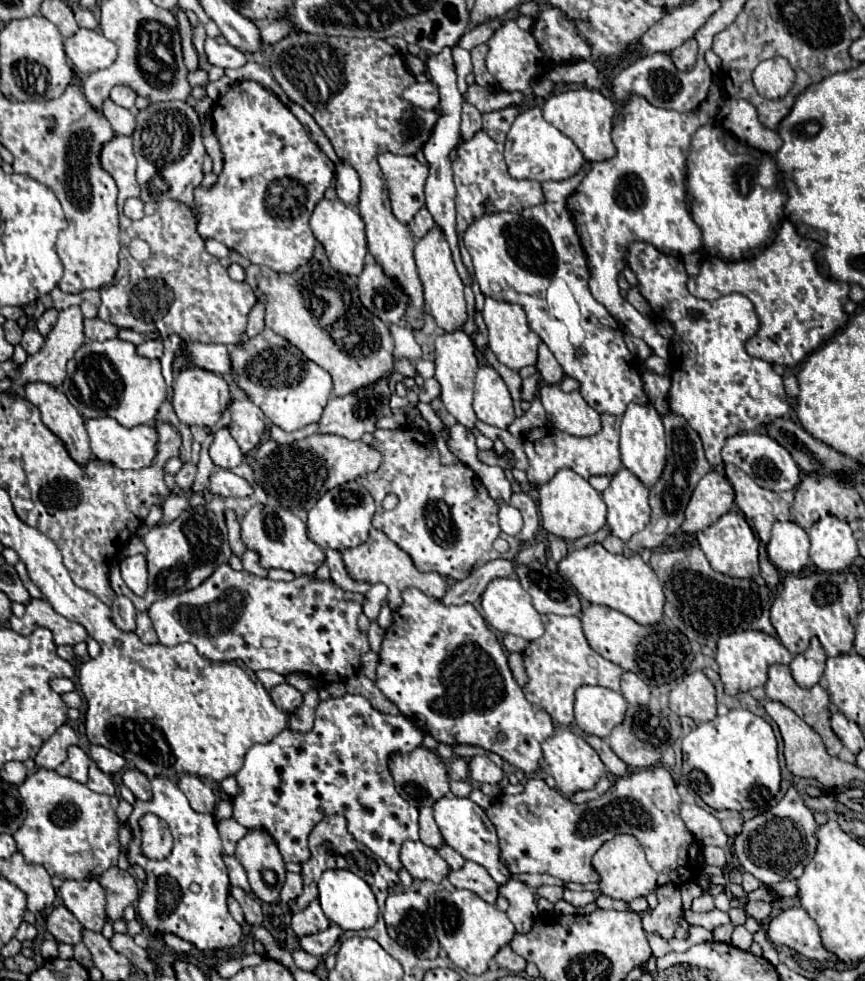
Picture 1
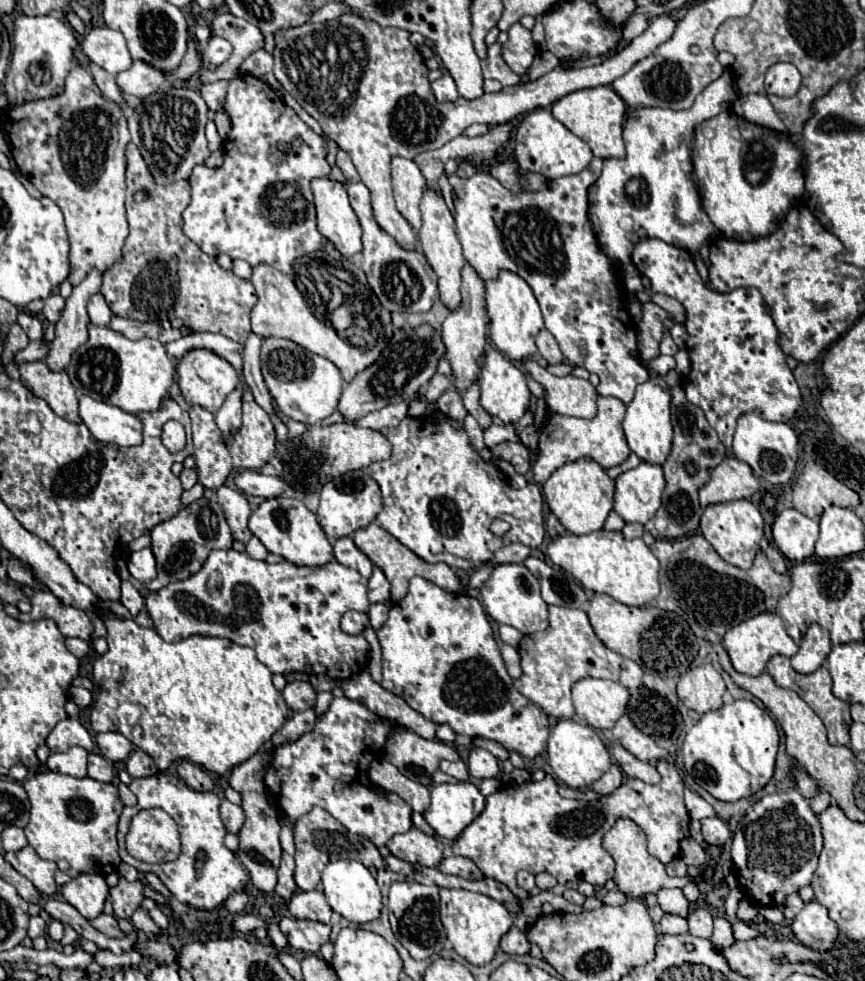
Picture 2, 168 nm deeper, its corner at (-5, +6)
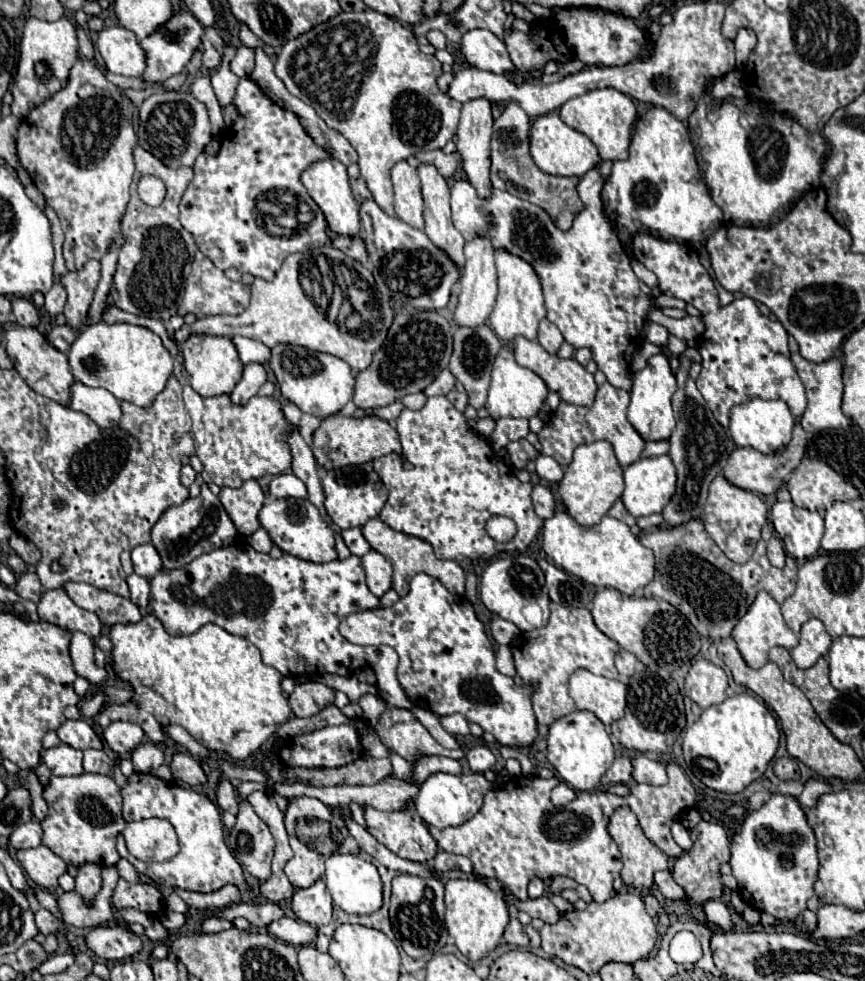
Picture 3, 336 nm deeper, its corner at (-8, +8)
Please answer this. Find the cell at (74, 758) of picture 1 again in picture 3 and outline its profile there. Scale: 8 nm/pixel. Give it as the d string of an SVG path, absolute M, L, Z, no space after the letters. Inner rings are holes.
M59 744L55 748L43 750L41 760L55 776L79 776L83 774L83 752L71 748L69 744Z

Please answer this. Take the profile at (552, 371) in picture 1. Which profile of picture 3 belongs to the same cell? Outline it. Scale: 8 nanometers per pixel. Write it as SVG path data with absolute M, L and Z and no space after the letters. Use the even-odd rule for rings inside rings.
M543 318L543 320L539 322L539 344L541 344L547 352L551 352L551 354L557 354L559 346L563 344L563 334L561 334L559 328L557 328L553 322L549 322L547 318Z

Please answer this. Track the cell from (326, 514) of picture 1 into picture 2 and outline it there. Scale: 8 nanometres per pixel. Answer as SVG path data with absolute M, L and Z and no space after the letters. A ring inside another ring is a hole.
M354 470L354 472L346 472L340 478L330 480L322 488L316 516L326 536L330 540L338 540L344 536L352 536L360 528L366 528L370 522L374 522L380 510L382 510L382 494L378 484L364 470Z

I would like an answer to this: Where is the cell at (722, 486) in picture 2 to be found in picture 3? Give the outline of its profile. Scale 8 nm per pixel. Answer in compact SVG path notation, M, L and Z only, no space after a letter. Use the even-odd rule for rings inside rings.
M795 424L793 438L787 444L787 448L783 448L781 452L775 452L775 454L761 454L755 448L737 448L729 456L723 474L725 474L725 478L729 482L733 482L735 486L739 486L743 490L757 492L757 494L773 494L773 492L777 492L781 488L783 480L799 466L799 462L803 458L803 452L805 452L805 444L807 444L805 430L799 424Z

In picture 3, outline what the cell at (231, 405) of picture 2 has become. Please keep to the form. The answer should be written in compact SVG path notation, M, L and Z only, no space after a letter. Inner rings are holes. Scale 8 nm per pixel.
M247 364L241 380L237 382L235 390L231 392L231 400L235 404L245 404L251 396L255 396L259 392L259 388L263 386L265 380L267 380L267 370L263 368L263 364Z

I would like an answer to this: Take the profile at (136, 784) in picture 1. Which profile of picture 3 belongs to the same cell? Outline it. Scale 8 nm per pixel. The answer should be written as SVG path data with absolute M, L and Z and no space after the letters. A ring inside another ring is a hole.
M143 742L141 746L137 746L133 750L133 764L135 764L135 772L143 772L143 774L155 774L157 768L165 762L165 752L161 750L161 746L151 744L151 742Z

